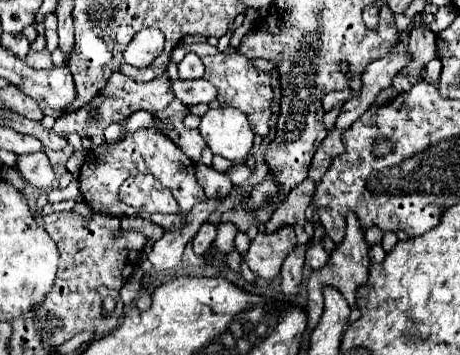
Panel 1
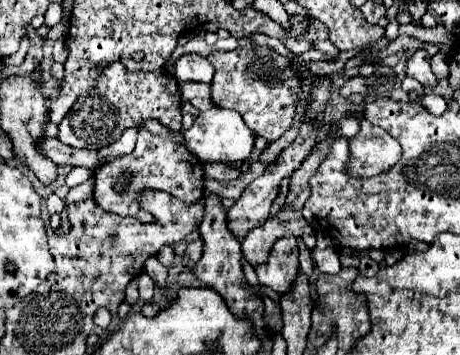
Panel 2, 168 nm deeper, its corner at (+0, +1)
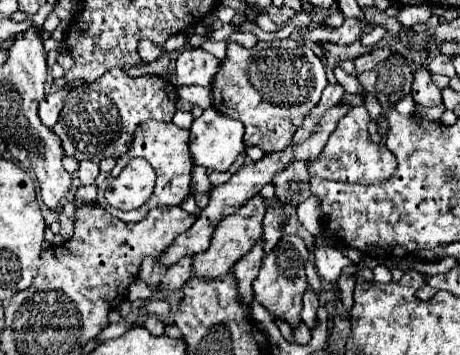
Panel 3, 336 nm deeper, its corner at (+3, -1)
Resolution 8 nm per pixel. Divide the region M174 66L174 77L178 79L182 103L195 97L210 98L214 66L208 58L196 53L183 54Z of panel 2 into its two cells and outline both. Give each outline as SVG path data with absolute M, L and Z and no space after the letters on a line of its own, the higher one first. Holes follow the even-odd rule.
M183 54L175 62L174 77L178 81L194 81L210 83L214 75L214 66L208 58L200 54Z
M178 81L182 103L192 100L192 98L210 98L212 91L210 83L194 81Z

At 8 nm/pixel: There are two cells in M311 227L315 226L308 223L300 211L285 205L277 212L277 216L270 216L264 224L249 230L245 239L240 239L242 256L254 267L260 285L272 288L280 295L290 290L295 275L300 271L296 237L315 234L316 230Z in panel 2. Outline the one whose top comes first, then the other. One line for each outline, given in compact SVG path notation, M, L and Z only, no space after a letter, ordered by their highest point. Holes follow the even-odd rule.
M285 205L277 216L270 216L264 224L249 230L245 239L240 239L242 256L253 267L267 261L273 244L284 236L315 234L315 227L308 223L300 211Z
M284 236L273 244L266 262L255 266L260 285L272 288L282 295L290 290L294 277L300 271L298 242L295 236Z

